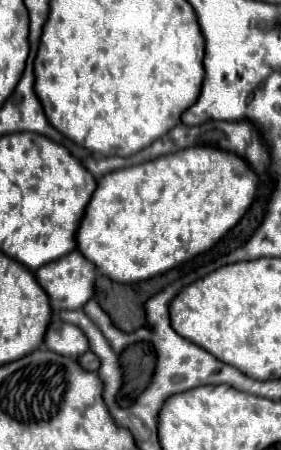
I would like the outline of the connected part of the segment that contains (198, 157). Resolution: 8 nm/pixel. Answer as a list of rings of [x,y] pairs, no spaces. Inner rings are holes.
[[[193,146],[151,162],[113,170],[97,180],[97,188],[75,234],[77,252],[93,262],[97,272],[119,284],[153,278],[209,250],[219,238],[223,238],[251,206],[257,186],[259,178],[245,160],[235,154],[217,152],[217,148]]]

